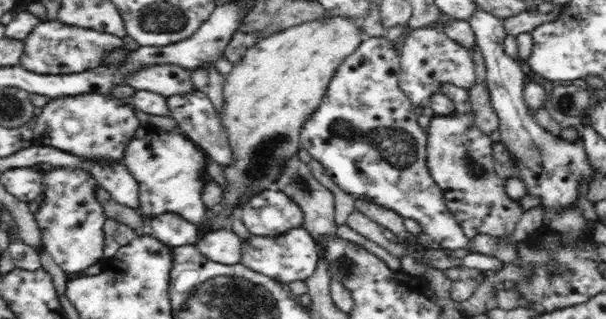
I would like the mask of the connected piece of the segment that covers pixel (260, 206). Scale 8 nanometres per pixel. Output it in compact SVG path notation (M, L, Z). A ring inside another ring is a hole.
M274 188L253 196L240 209L244 226L258 236L278 237L304 224L303 210L286 193Z

